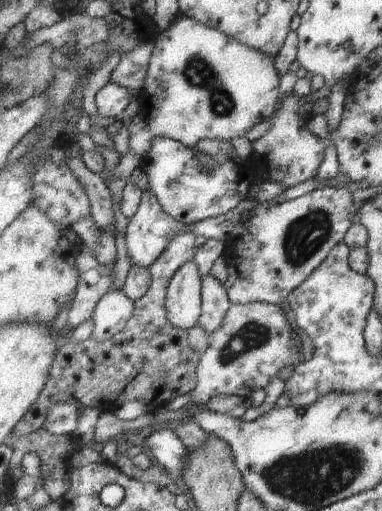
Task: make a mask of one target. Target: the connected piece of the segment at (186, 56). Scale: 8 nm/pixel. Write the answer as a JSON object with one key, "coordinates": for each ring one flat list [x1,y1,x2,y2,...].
{"coordinates":[[181,16,179,19,171,22,167,29,161,30,155,39,155,46,150,55,144,86,139,90,140,108,138,114,134,117,134,121,131,121,130,126,127,127,129,149,122,157,122,162,116,171,117,175,128,181,128,177,133,173,133,171,135,171,135,167,143,168,144,160,150,153,150,149,154,145,156,137,171,138,183,142,190,148,196,146,201,140,225,140,230,142,231,140,245,137,245,135,247,135,255,125,270,120,272,115,276,112,275,107,277,107,277,101,279,101,279,81,281,81,281,76,276,68,276,58,273,56,263,53,261,50,253,49,251,46,239,42,237,38,223,33,223,30,217,29,216,27,211,28,194,17]]}

